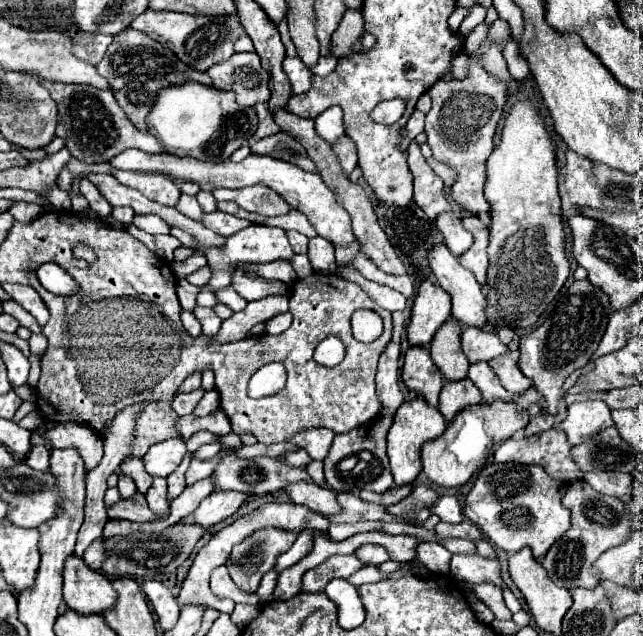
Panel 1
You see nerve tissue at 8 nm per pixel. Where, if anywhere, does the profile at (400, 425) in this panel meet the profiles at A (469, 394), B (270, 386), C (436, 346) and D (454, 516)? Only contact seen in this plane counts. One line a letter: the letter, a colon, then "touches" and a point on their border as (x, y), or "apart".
A: touches (441, 414)
B: apart
C: apart
D: apart

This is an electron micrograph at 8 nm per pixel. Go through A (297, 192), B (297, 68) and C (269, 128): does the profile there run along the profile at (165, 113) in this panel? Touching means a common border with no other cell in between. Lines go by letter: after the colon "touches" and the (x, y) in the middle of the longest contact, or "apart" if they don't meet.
A: touches (196, 158)
B: apart
C: touches (257, 124)

